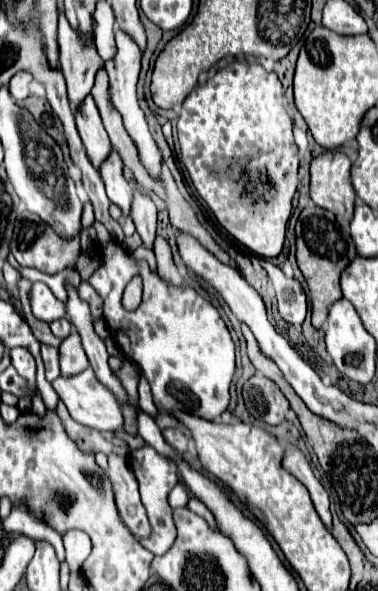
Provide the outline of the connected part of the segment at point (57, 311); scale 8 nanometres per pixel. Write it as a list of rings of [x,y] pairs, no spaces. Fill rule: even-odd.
[[[34,283],[30,289],[30,305],[32,305],[32,313],[36,319],[52,323],[54,319],[62,319],[68,317],[64,311],[64,303],[58,301],[54,297],[54,293],[50,291],[48,285],[44,283]]]

